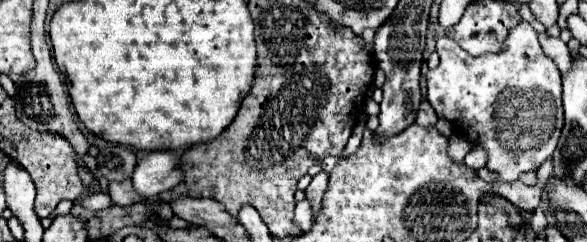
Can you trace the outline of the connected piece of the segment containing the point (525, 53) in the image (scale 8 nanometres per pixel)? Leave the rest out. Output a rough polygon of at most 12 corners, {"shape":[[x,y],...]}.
{"shape":[[526,20],[448,36],[426,99],[512,184],[556,150],[560,72]]}

